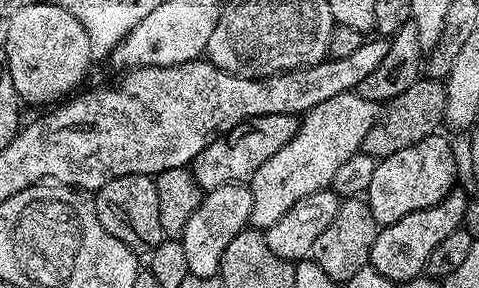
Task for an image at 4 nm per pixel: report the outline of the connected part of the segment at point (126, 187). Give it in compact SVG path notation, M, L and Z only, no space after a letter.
M132 174L131 176L119 176L111 180L96 191L95 205L99 224L111 232L123 244L127 244L134 252L152 252L166 237L163 232L163 224L159 221L159 192L157 183L148 174Z

